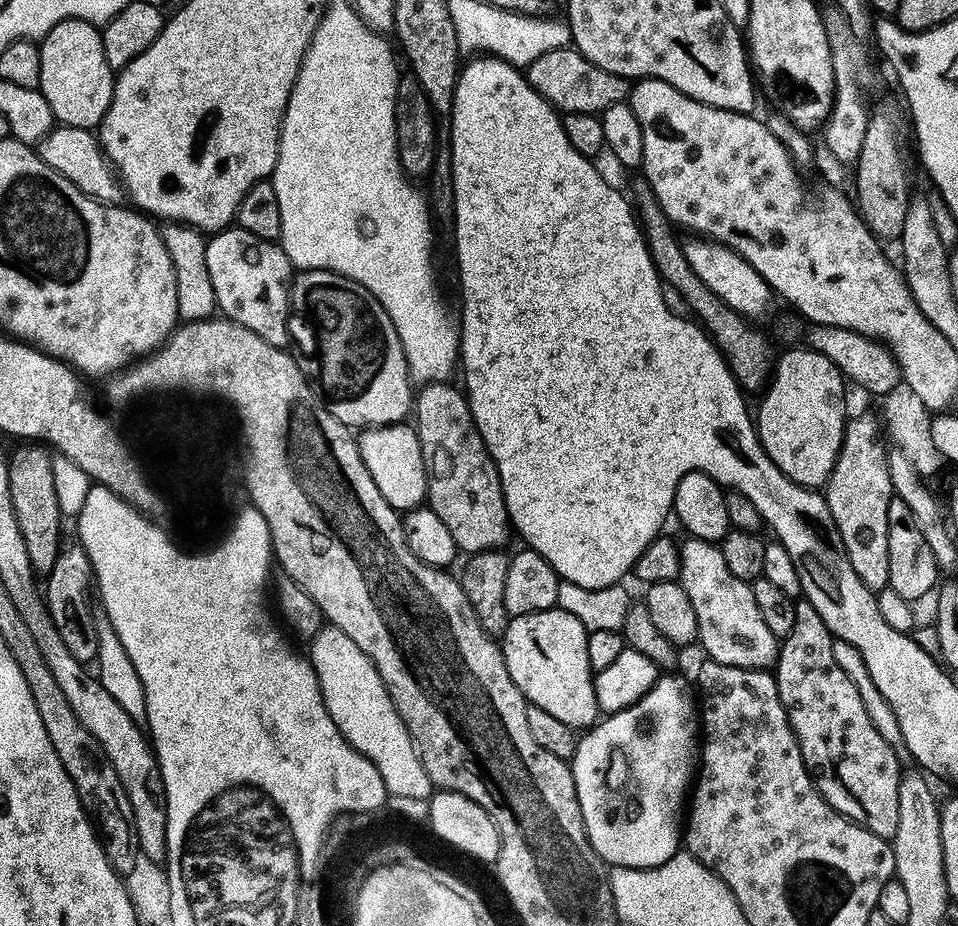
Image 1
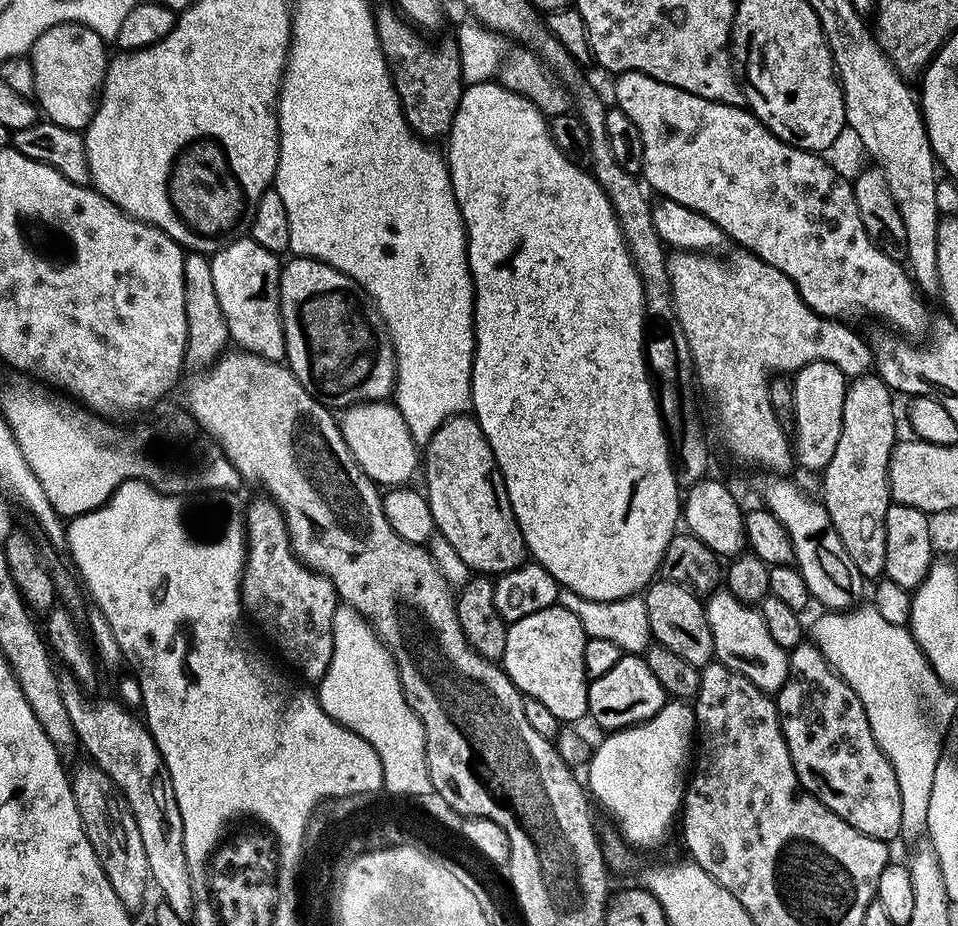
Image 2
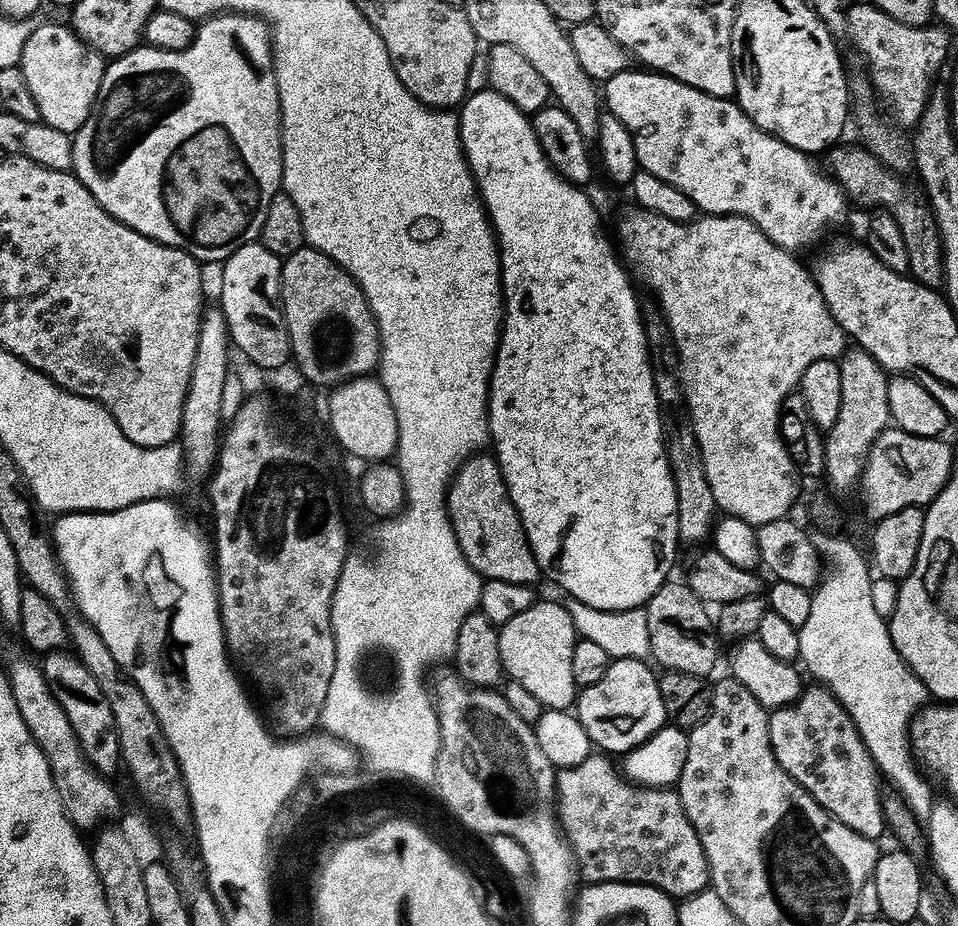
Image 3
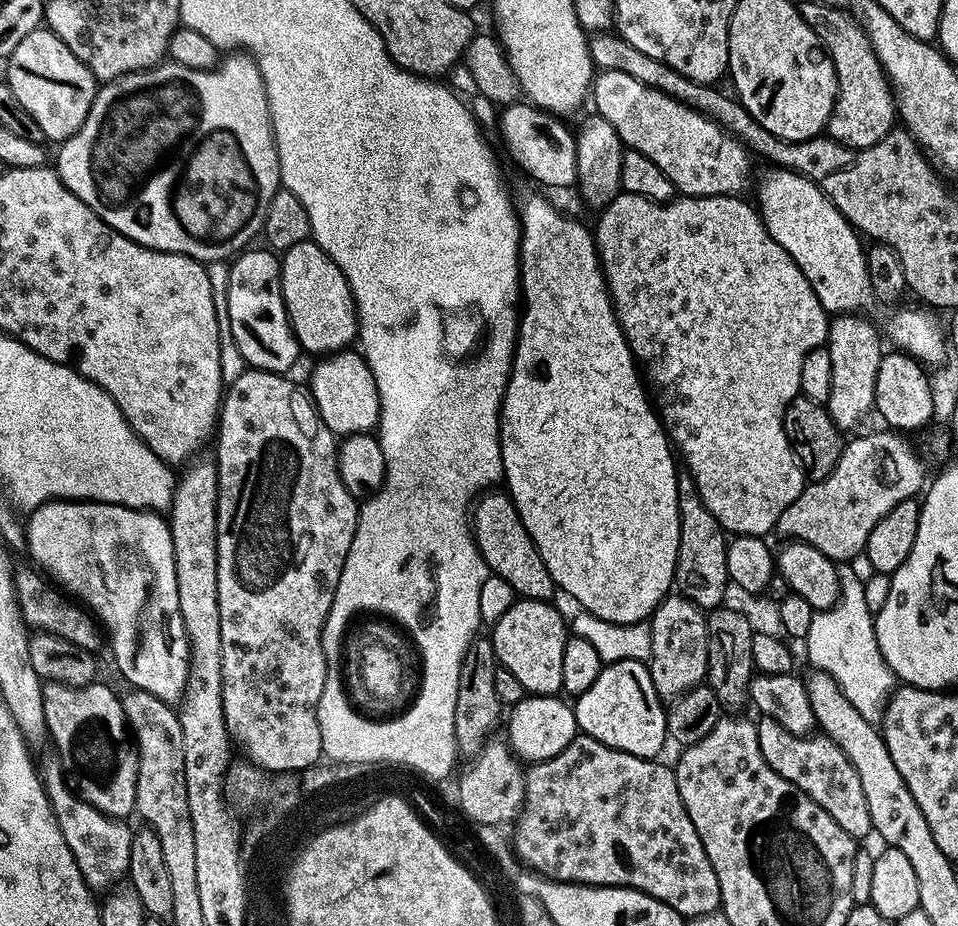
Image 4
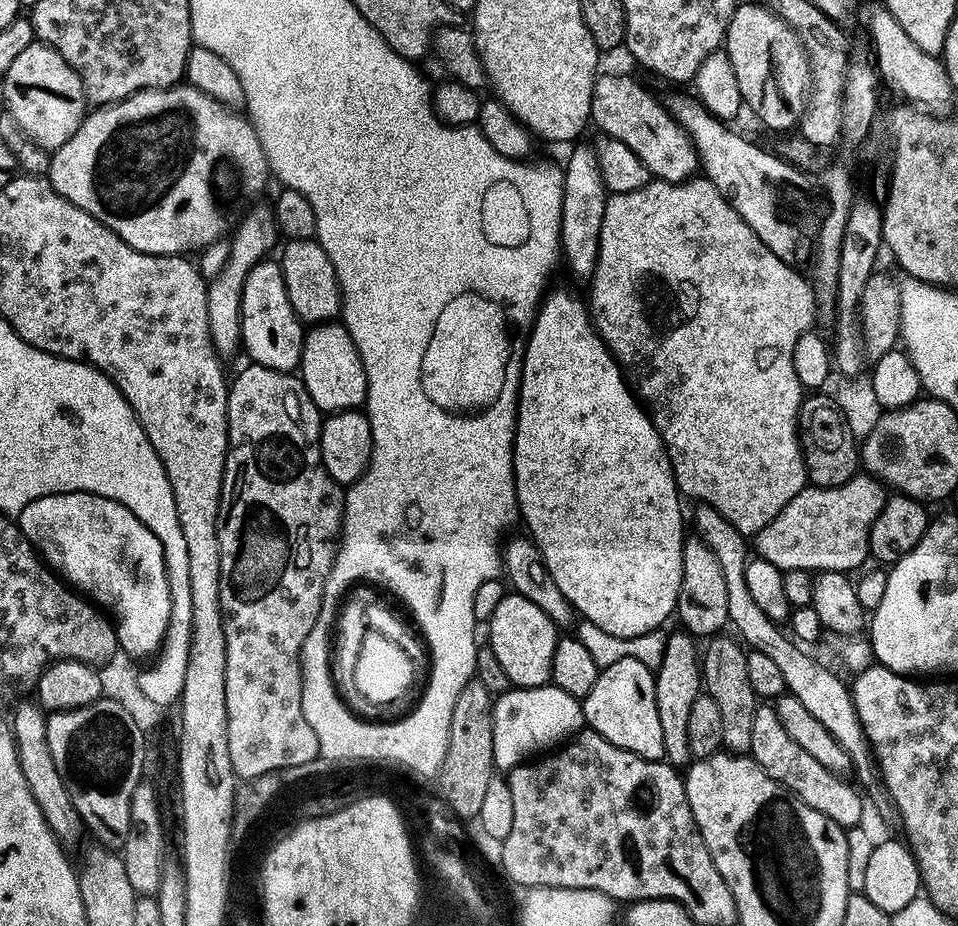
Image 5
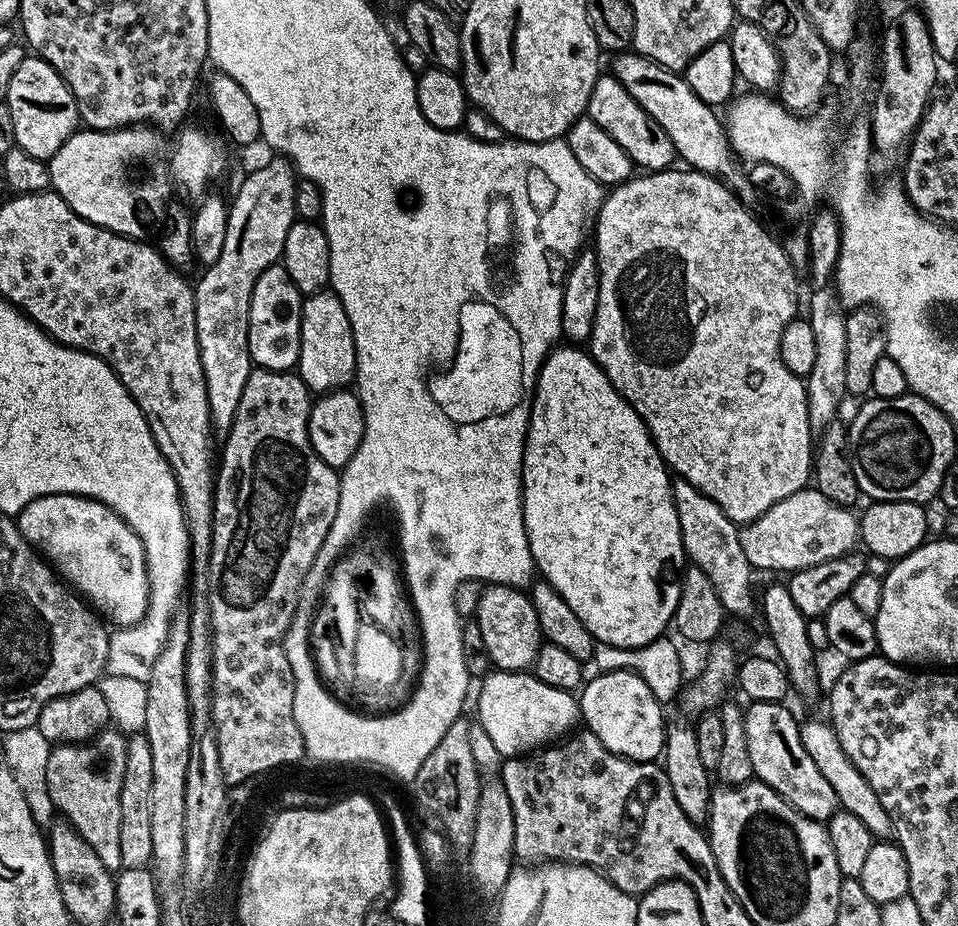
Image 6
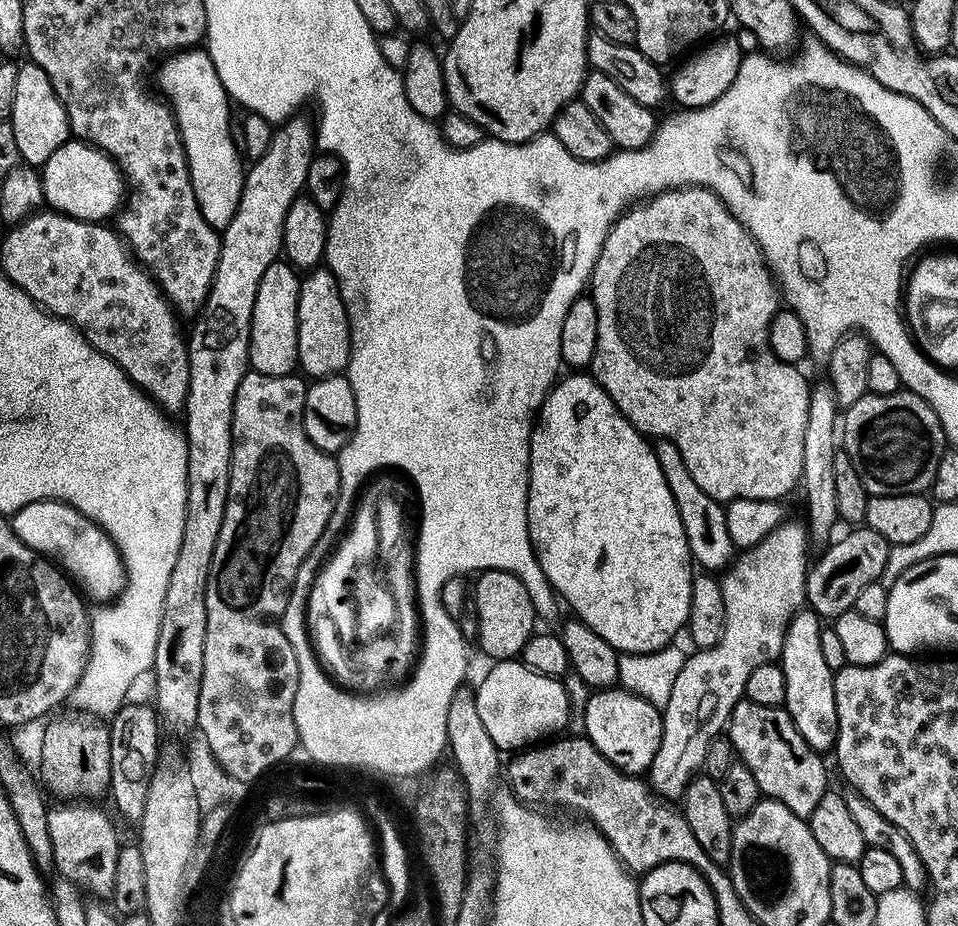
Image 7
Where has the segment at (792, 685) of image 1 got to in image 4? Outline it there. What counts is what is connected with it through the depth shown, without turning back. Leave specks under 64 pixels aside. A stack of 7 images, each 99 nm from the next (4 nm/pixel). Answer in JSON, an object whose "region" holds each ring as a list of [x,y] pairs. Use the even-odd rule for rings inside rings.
{"region":[[[760,716],[755,725],[762,758],[770,762],[770,770],[774,770],[774,774],[782,774],[786,782],[798,786],[798,790],[818,802],[818,806],[822,806],[822,810],[826,810],[826,814],[830,814],[830,818],[834,818],[846,834],[857,838],[873,835],[870,809],[866,806],[862,782],[858,782],[858,770],[854,770],[850,758],[846,758],[844,751],[830,737],[823,734],[792,734],[786,726],[778,726],[778,722],[769,716]]]}

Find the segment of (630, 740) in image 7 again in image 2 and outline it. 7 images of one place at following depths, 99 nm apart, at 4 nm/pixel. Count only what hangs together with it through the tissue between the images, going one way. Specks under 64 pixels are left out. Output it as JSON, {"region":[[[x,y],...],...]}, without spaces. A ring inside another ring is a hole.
{"region":[[[640,654],[621,655],[619,662],[607,674],[602,674],[602,678],[588,685],[588,716],[603,730],[619,730],[641,724],[658,714],[665,703],[666,697],[662,686],[658,686],[658,678],[650,674],[650,666],[646,666]]]}

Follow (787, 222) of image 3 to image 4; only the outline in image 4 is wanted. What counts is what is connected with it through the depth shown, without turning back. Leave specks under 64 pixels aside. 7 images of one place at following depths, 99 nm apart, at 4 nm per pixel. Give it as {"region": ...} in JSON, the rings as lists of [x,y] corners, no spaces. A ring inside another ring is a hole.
{"region":[[[618,70],[600,72],[593,79],[590,100],[596,103],[595,115],[606,118],[606,122],[618,130],[618,138],[624,147],[638,150],[638,154],[646,154],[646,158],[650,158],[650,162],[654,162],[654,166],[658,166],[658,170],[670,178],[679,195],[734,196],[743,193],[743,188],[748,184],[748,175],[752,172],[753,157],[741,140],[736,139],[731,132],[724,131],[709,116],[650,86],[642,86],[638,78],[630,78],[630,74],[622,74]]]}

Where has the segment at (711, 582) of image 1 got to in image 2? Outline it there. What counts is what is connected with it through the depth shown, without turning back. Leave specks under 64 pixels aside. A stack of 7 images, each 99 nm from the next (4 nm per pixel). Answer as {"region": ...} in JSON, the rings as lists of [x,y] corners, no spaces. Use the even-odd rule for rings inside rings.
{"region":[[[727,590],[713,591],[707,597],[704,609],[710,622],[710,634],[714,634],[715,659],[742,674],[742,678],[750,678],[758,690],[769,694],[779,692],[788,677],[788,652],[770,638],[759,611],[753,605],[734,598],[734,594]]]}

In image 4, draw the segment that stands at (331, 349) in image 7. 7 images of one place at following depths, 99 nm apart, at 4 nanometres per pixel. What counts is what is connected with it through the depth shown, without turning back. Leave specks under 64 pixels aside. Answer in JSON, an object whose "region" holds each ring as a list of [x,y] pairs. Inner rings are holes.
{"region":[[[345,350],[317,359],[315,363],[310,395],[316,405],[316,413],[321,416],[322,422],[329,427],[333,436],[343,438],[359,432],[371,433],[380,423],[380,399],[374,374],[363,355],[356,350]]]}

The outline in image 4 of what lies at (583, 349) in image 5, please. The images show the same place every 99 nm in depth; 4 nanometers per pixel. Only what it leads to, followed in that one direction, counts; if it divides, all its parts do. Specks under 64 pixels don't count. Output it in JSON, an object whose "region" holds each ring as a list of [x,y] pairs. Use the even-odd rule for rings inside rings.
{"region":[[[528,196],[525,198],[524,205],[519,205],[518,208],[518,219],[520,221],[520,291],[522,293],[522,311],[518,316],[516,349],[512,355],[512,369],[508,375],[508,385],[504,391],[504,401],[500,407],[500,453],[502,454],[502,466],[504,467],[503,483],[506,485],[506,491],[511,496],[514,506],[522,518],[522,526],[526,526],[526,530],[538,550],[538,554],[542,554],[542,562],[546,562],[546,570],[550,570],[552,580],[556,583],[557,589],[561,593],[565,592],[566,595],[573,596],[580,603],[579,607],[583,611],[594,614],[600,621],[605,620],[611,624],[638,624],[647,621],[654,609],[664,601],[664,597],[673,591],[676,579],[678,526],[680,525],[680,519],[678,518],[678,494],[676,493],[678,469],[676,469],[677,461],[674,459],[674,448],[668,439],[668,433],[664,431],[664,426],[659,415],[657,415],[653,405],[650,403],[650,396],[646,391],[645,385],[642,383],[642,376],[638,371],[636,359],[632,356],[630,346],[626,342],[623,330],[620,328],[612,300],[608,296],[608,283],[604,281],[604,270],[600,267],[600,255],[596,253],[596,241],[593,233],[589,229],[587,232],[578,221],[571,220],[568,216],[563,216],[550,201],[543,200],[540,196]]]}

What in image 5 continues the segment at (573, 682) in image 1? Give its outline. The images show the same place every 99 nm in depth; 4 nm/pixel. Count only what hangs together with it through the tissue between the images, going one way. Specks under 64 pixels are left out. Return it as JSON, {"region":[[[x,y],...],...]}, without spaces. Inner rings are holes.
{"region":[[[515,594],[501,595],[494,614],[486,622],[487,647],[494,650],[495,667],[506,670],[509,685],[517,688],[537,688],[552,678],[552,658],[558,639],[558,626],[530,598]]]}

